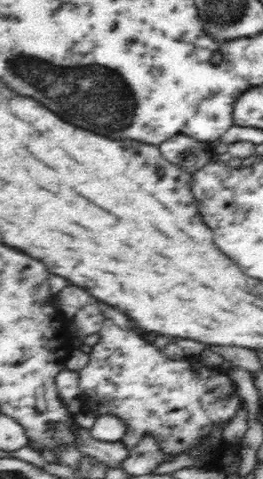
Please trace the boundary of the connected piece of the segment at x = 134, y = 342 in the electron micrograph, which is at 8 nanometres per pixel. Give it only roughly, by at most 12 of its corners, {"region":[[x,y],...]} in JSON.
{"region":[[121,311],[78,371],[82,402],[178,455],[243,407],[229,375],[173,359]]}

